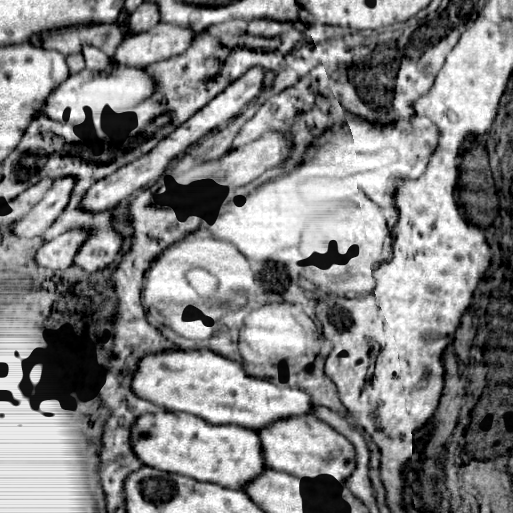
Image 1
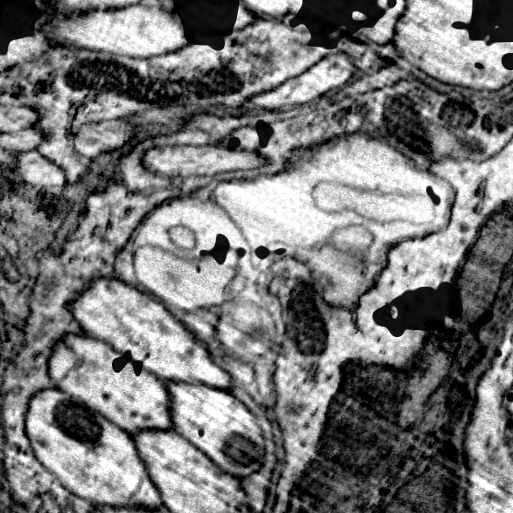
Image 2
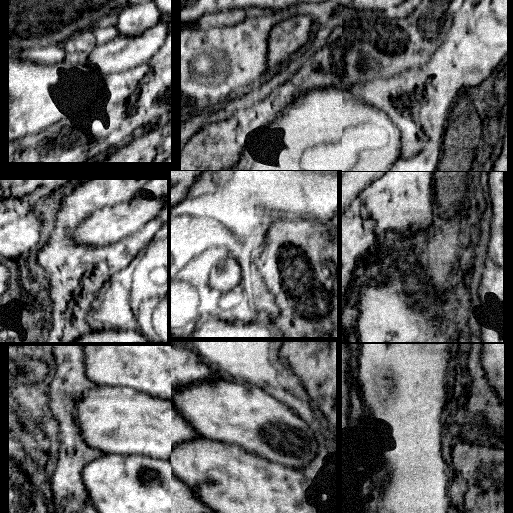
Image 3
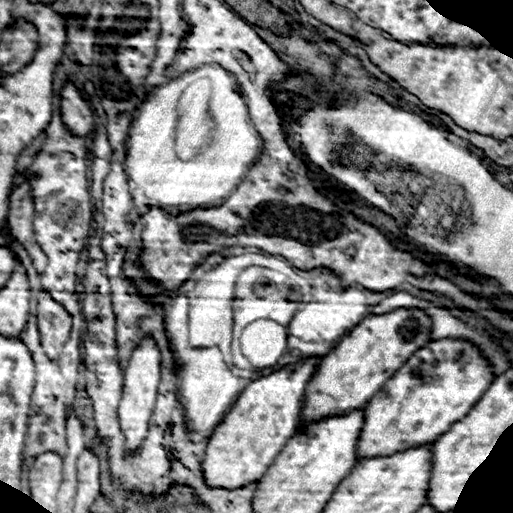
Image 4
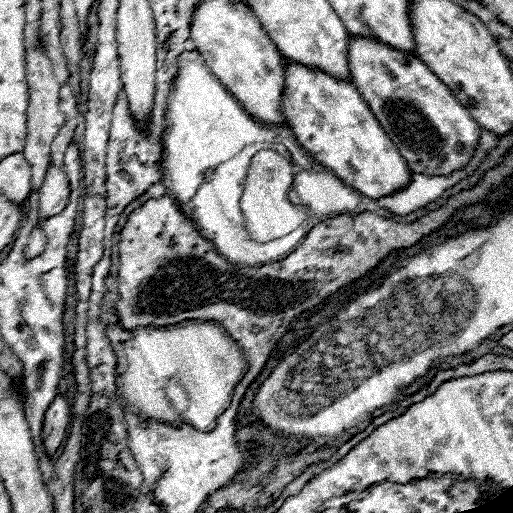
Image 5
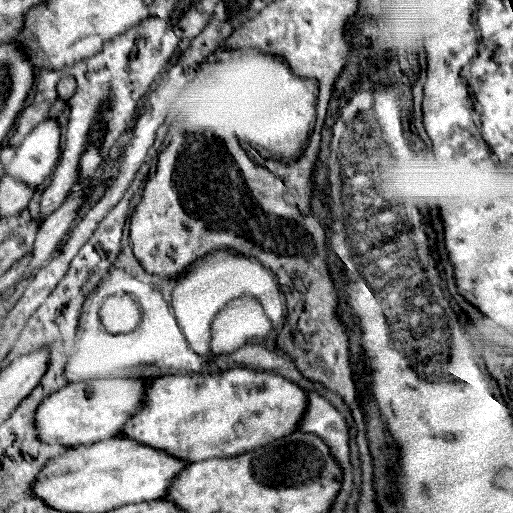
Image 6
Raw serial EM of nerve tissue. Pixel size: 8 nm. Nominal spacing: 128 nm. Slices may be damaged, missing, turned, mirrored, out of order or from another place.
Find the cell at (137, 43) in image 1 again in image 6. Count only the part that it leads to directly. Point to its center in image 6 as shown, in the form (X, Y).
(12, 197)

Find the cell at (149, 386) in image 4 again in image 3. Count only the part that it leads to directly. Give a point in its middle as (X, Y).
(111, 224)

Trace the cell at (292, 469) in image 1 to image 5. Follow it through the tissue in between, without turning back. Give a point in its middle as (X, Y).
(331, 117)

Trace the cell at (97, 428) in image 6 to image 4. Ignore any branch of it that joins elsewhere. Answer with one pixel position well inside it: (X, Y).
(267, 415)

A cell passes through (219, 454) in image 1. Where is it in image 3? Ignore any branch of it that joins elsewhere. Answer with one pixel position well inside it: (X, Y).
(117, 421)

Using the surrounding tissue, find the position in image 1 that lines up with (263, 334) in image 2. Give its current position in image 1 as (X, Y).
(294, 336)

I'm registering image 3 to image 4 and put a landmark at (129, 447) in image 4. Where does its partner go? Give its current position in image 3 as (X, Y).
(23, 261)

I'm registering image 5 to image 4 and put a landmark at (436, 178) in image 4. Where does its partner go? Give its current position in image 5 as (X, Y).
(428, 343)

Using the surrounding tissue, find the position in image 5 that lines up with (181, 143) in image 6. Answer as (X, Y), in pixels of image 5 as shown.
(111, 300)

